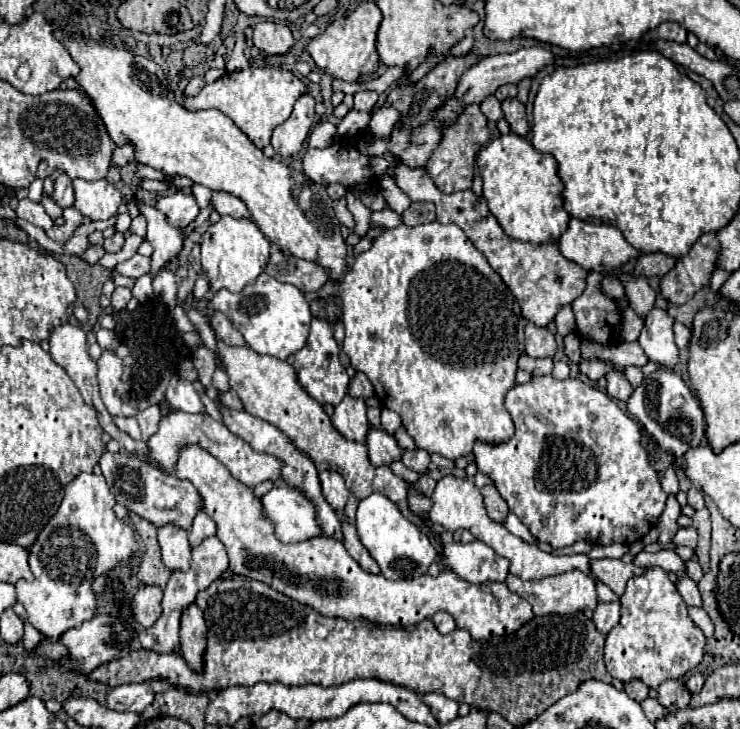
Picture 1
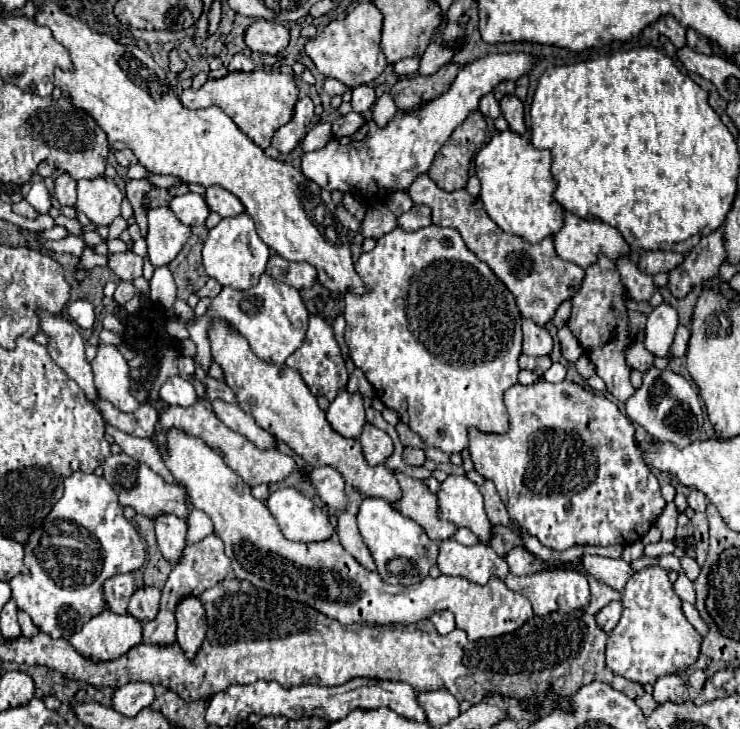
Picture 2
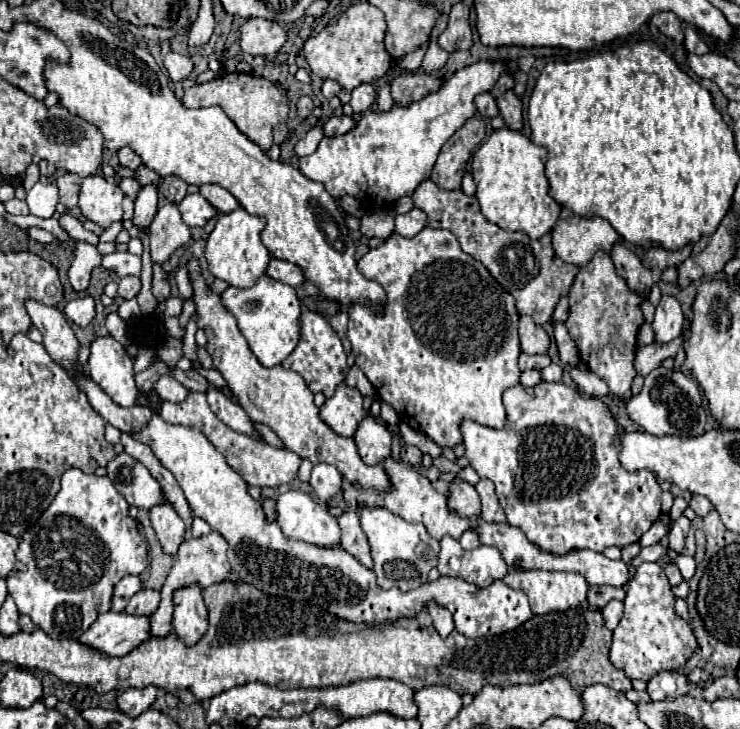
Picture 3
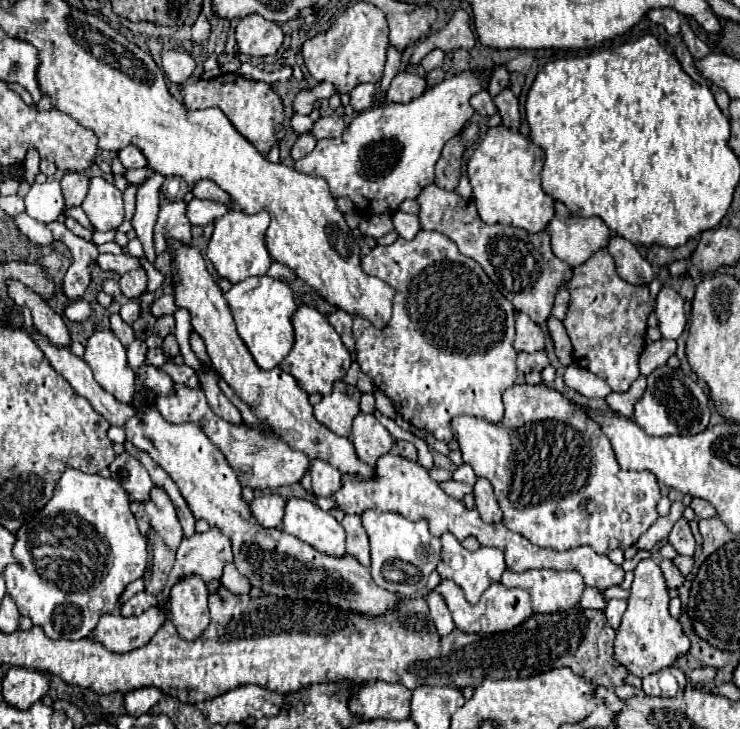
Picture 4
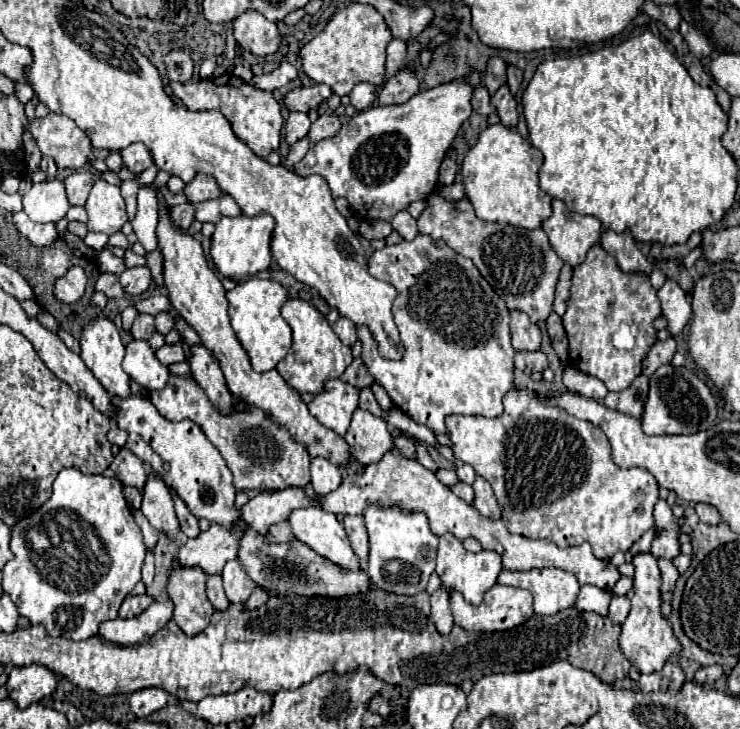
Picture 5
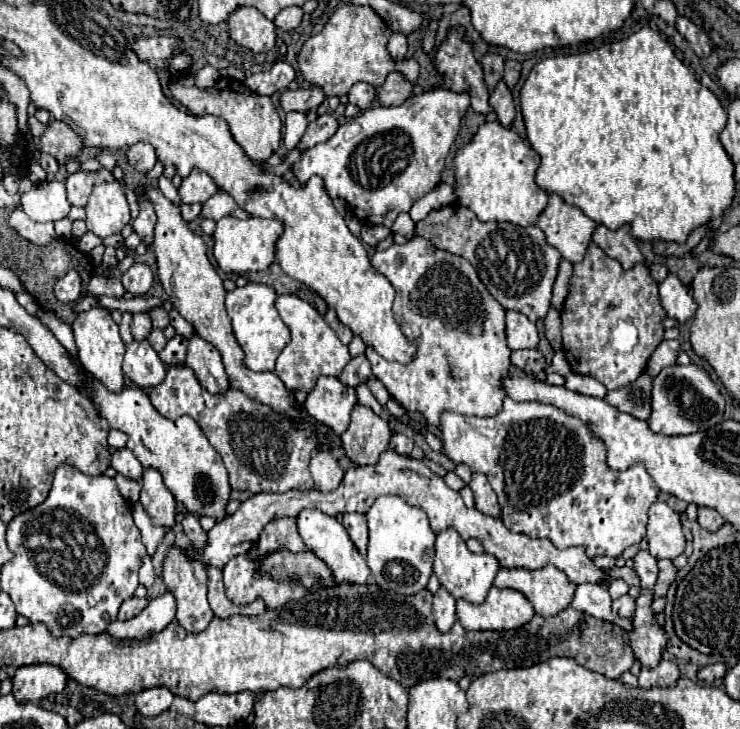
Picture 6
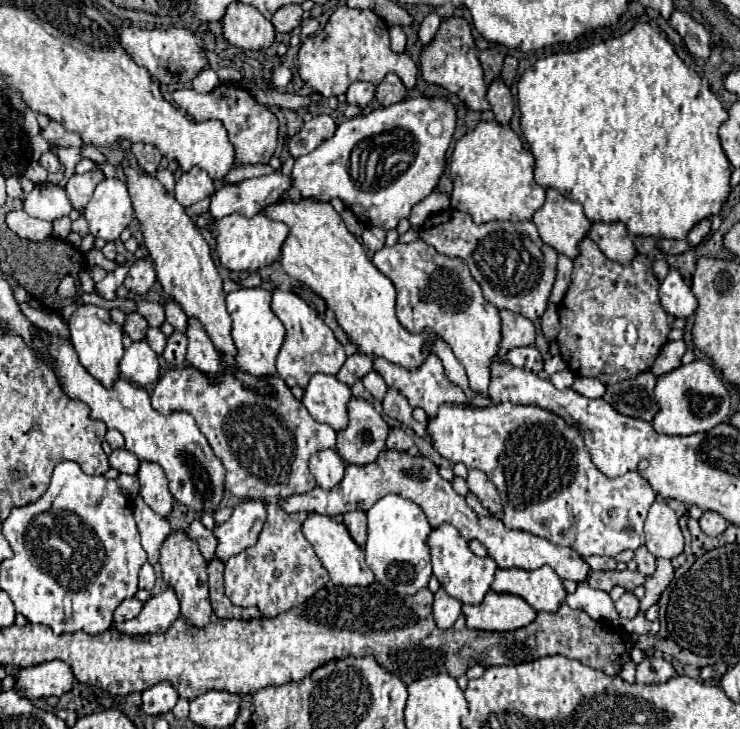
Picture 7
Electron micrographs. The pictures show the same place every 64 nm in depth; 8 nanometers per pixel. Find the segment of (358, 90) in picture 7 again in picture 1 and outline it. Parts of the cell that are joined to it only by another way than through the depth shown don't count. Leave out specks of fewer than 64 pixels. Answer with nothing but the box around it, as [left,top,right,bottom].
[354,90,378,112]

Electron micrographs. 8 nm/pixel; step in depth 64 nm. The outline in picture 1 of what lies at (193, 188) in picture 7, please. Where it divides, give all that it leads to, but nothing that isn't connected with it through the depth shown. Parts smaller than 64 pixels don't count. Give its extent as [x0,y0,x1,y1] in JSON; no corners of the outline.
[212,192,252,218]

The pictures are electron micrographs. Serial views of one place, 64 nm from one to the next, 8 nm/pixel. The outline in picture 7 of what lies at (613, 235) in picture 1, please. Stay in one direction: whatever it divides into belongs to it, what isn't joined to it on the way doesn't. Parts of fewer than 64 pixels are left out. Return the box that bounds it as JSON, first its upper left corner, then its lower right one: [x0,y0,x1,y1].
[532,188,592,258]

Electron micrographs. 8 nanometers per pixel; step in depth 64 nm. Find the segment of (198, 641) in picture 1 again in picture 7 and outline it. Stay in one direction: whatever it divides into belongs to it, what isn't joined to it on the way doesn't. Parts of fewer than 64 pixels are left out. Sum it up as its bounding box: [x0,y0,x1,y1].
[160,532,212,626]

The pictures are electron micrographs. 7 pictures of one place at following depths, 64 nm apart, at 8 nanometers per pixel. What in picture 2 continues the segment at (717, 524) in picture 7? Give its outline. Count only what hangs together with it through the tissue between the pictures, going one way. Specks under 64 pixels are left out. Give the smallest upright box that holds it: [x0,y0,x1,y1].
[688,490,708,512]

